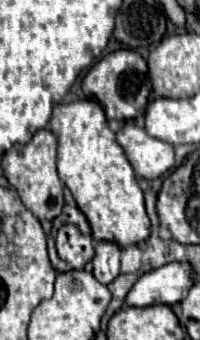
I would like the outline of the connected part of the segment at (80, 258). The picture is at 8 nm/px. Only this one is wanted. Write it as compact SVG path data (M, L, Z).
M66 205L62 215L54 219L54 223L60 223L56 231L56 249L60 259L64 259L72 269L84 269L84 265L94 257L94 245L82 235L76 225L76 215L78 209Z

